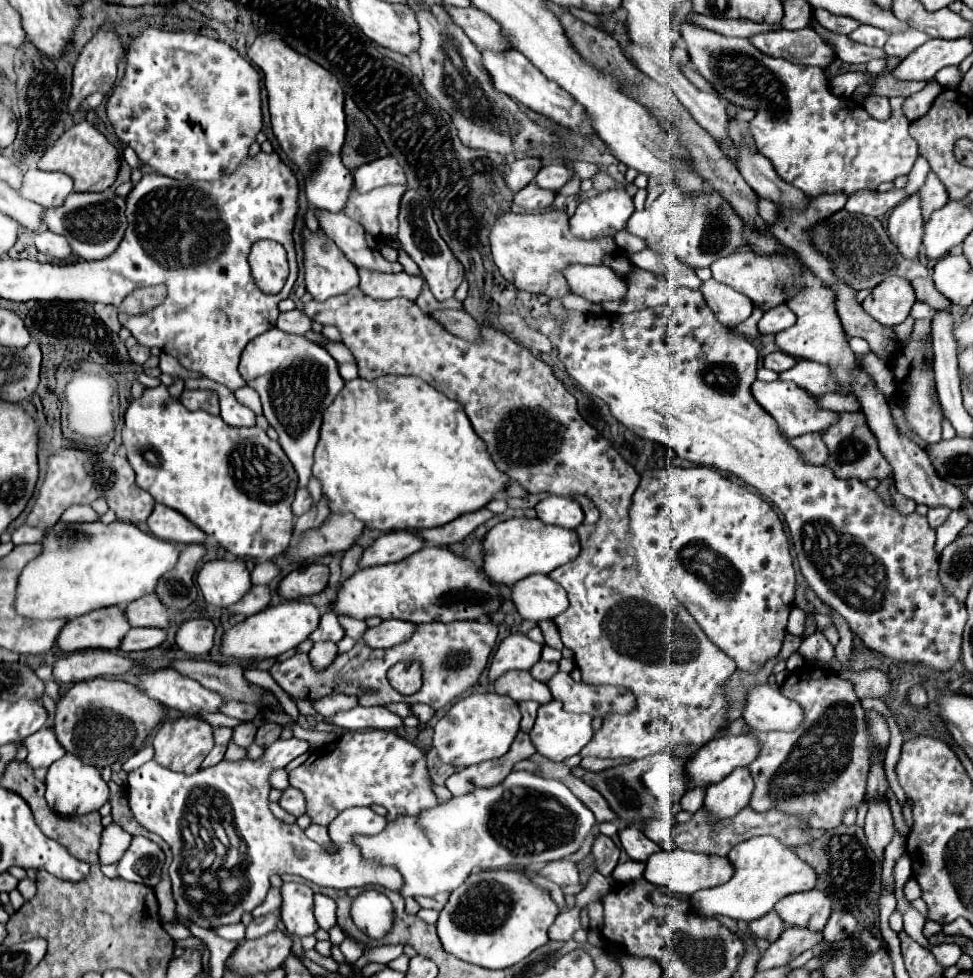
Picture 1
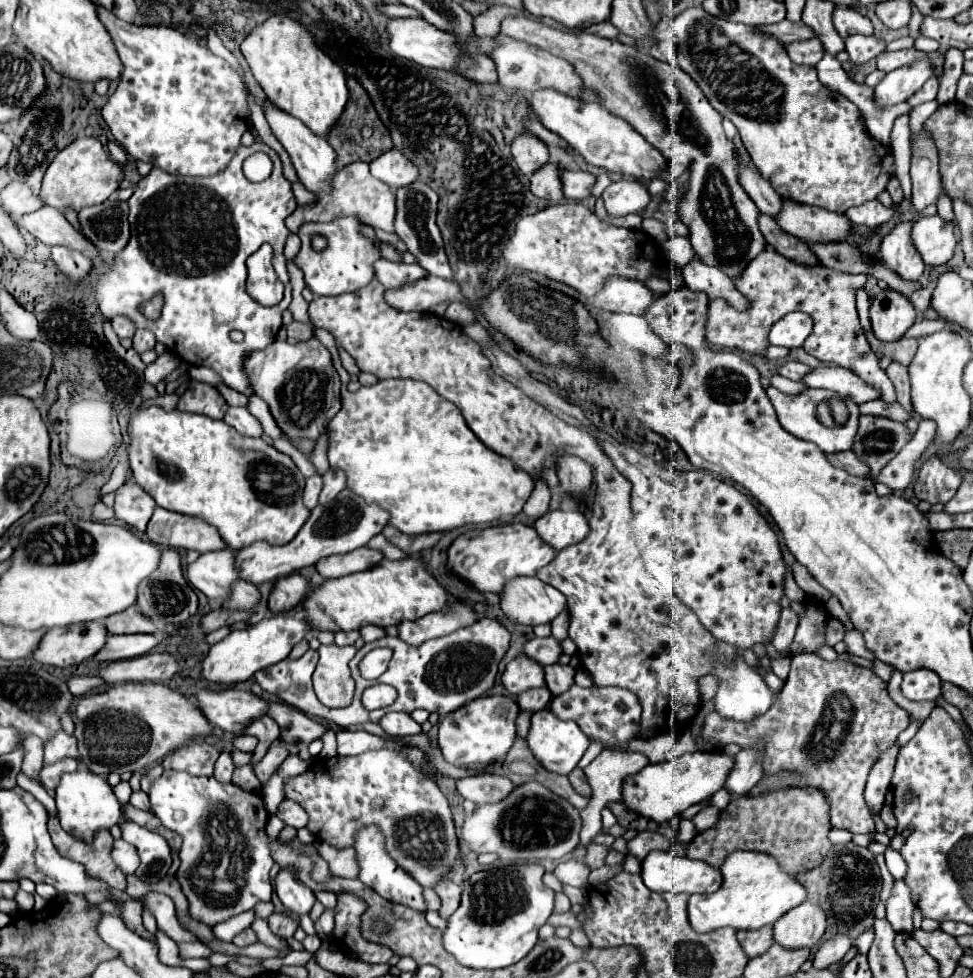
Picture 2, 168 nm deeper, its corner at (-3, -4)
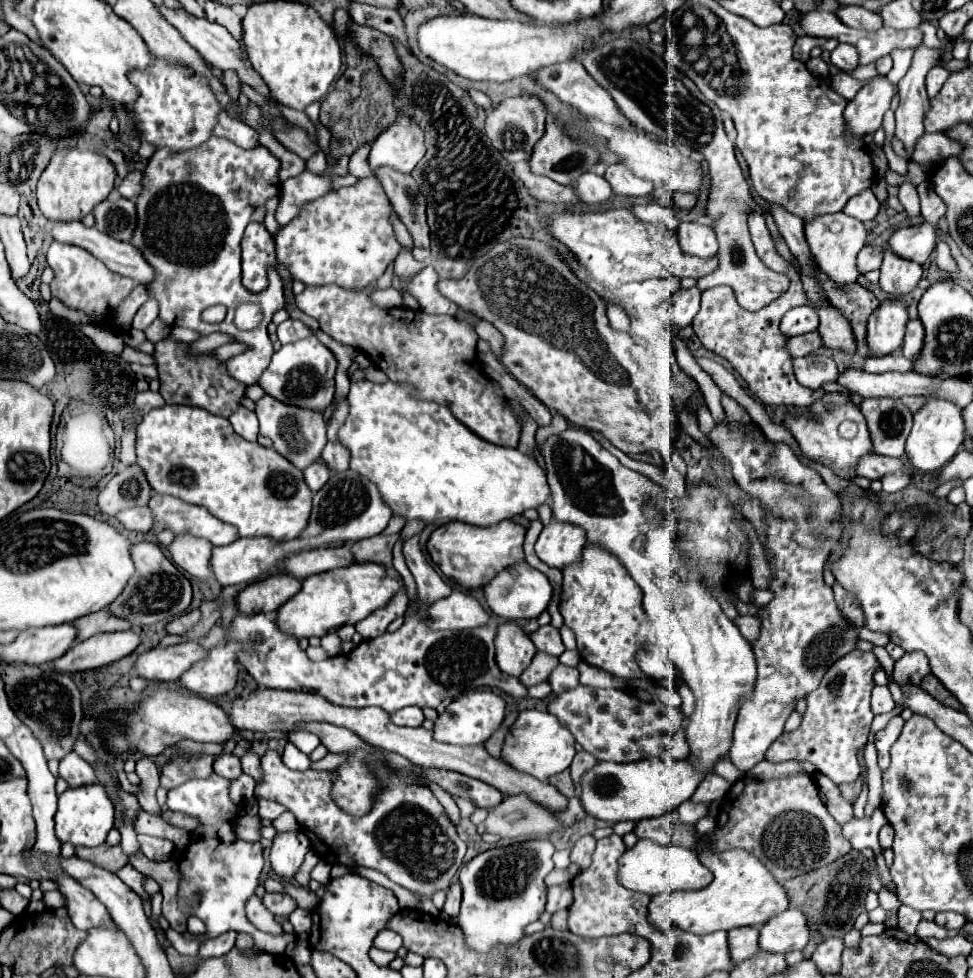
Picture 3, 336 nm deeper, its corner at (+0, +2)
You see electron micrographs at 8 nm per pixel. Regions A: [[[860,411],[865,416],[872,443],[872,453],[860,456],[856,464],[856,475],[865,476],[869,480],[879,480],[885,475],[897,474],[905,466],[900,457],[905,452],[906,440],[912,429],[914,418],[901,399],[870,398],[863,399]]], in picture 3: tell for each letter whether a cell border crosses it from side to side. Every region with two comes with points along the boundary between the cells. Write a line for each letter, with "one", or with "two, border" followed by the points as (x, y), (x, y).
A: two, border (872, 453), (886, 455), (899, 458)

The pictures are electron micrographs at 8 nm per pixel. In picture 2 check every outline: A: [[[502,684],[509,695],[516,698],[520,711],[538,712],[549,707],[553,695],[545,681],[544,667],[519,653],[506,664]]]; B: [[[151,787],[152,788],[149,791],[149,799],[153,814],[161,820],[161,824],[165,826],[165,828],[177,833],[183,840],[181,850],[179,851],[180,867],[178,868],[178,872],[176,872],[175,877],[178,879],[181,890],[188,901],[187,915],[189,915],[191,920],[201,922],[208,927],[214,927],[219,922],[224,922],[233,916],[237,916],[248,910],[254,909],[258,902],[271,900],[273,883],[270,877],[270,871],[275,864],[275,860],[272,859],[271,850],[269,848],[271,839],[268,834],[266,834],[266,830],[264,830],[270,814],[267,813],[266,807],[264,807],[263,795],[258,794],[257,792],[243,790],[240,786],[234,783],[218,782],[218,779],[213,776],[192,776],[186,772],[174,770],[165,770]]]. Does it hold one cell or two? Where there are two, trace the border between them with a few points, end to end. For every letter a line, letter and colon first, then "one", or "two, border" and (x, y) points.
A: two, border (545, 685), (529, 687), (523, 690), (516, 698)
B: one

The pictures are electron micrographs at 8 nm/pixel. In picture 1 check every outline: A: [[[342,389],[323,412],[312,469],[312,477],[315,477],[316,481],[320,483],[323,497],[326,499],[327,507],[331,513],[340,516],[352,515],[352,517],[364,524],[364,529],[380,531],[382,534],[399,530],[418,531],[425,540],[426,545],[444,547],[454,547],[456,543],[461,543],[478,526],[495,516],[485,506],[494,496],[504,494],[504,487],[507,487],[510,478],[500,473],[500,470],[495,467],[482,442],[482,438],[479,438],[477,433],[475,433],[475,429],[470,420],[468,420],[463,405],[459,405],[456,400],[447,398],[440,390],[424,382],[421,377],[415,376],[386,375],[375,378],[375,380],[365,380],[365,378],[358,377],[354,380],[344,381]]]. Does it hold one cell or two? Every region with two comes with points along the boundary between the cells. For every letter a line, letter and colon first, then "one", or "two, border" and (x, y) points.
A: two, border (484, 507), (459, 514), (442, 525), (418, 531)

